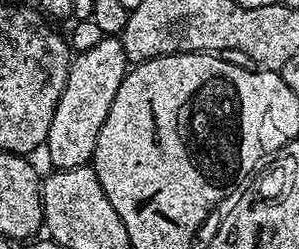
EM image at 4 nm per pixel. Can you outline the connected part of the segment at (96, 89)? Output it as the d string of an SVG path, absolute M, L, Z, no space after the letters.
M104 36L100 44L88 48L88 52L77 52L71 57L68 80L64 84L64 92L60 92L60 100L56 104L56 112L52 112L52 124L48 128L48 136L44 143L44 151L50 157L54 170L80 168L93 159L96 140L100 136L100 128L104 128L104 120L108 120L108 112L112 100L116 100L116 92L120 92L120 84L126 79L128 63L122 47L121 37Z

